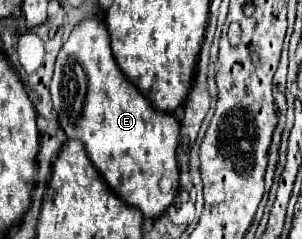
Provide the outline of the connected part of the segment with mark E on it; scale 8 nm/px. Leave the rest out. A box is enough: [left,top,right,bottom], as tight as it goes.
[50,19,180,219]

